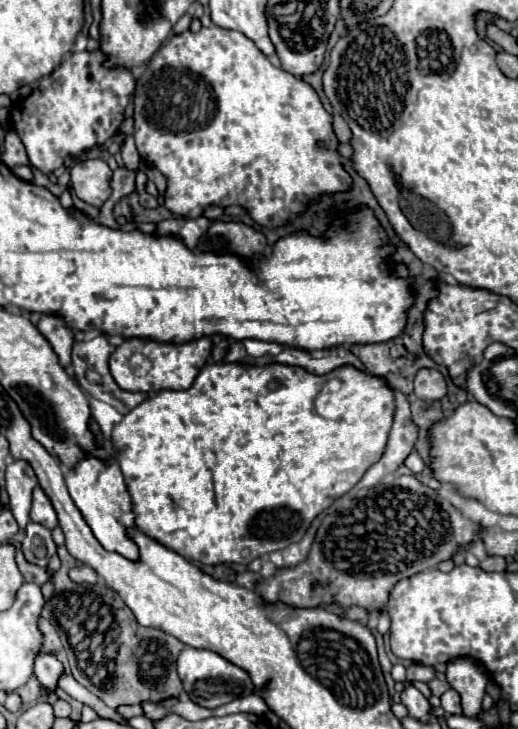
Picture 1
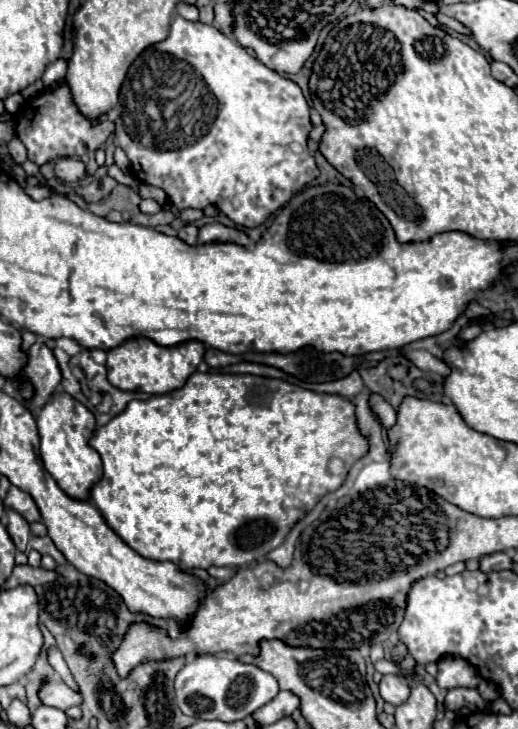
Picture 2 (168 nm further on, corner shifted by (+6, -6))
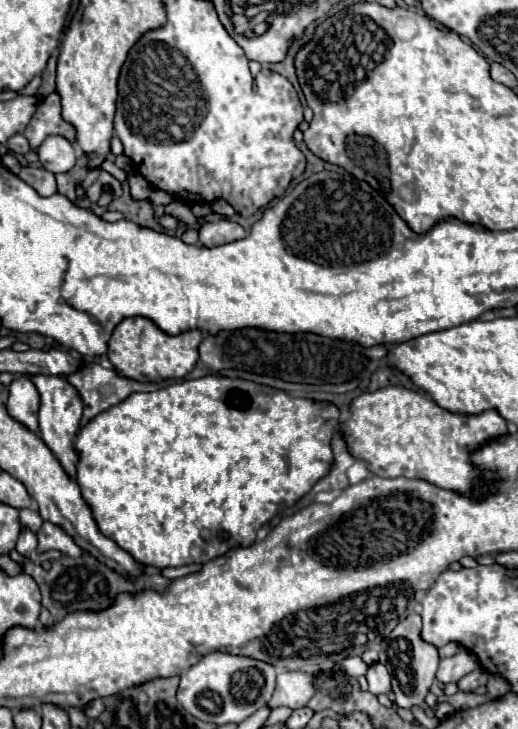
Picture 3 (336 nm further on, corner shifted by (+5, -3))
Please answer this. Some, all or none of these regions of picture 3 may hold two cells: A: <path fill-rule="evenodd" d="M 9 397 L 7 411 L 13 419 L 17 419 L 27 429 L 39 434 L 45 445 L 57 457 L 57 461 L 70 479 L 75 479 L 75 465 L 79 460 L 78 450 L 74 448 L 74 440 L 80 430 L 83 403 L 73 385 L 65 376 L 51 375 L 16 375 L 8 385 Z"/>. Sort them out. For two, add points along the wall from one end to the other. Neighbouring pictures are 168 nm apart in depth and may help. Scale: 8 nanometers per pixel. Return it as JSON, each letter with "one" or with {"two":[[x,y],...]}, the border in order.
{"A":{"two":[[31,376],[30,379],[39,395],[37,413],[38,432]]}}

